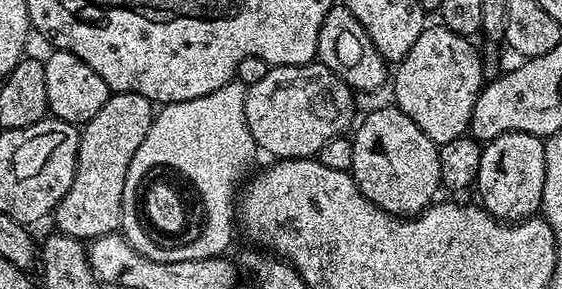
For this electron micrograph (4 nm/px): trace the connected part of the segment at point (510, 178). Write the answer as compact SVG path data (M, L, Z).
M507 132L487 141L482 147L482 166L478 166L475 191L480 191L479 203L498 220L515 222L535 217L541 211L543 183L546 177L544 140L525 132Z

